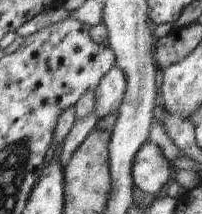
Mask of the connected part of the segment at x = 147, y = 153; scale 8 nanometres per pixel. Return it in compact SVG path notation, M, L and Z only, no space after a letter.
M147 141L134 156L132 175L135 187L144 193L158 193L173 175L170 163L158 144Z

